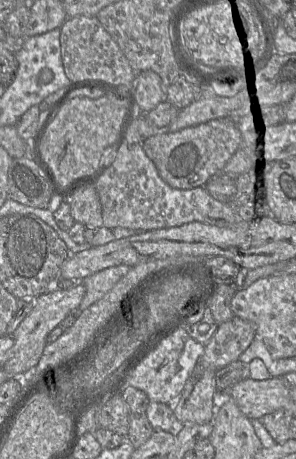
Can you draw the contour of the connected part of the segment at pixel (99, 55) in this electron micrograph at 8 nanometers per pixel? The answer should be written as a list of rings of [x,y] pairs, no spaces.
[[[96,17],[67,18],[60,27],[60,52],[66,77],[72,85],[97,83],[132,97],[136,72]]]

